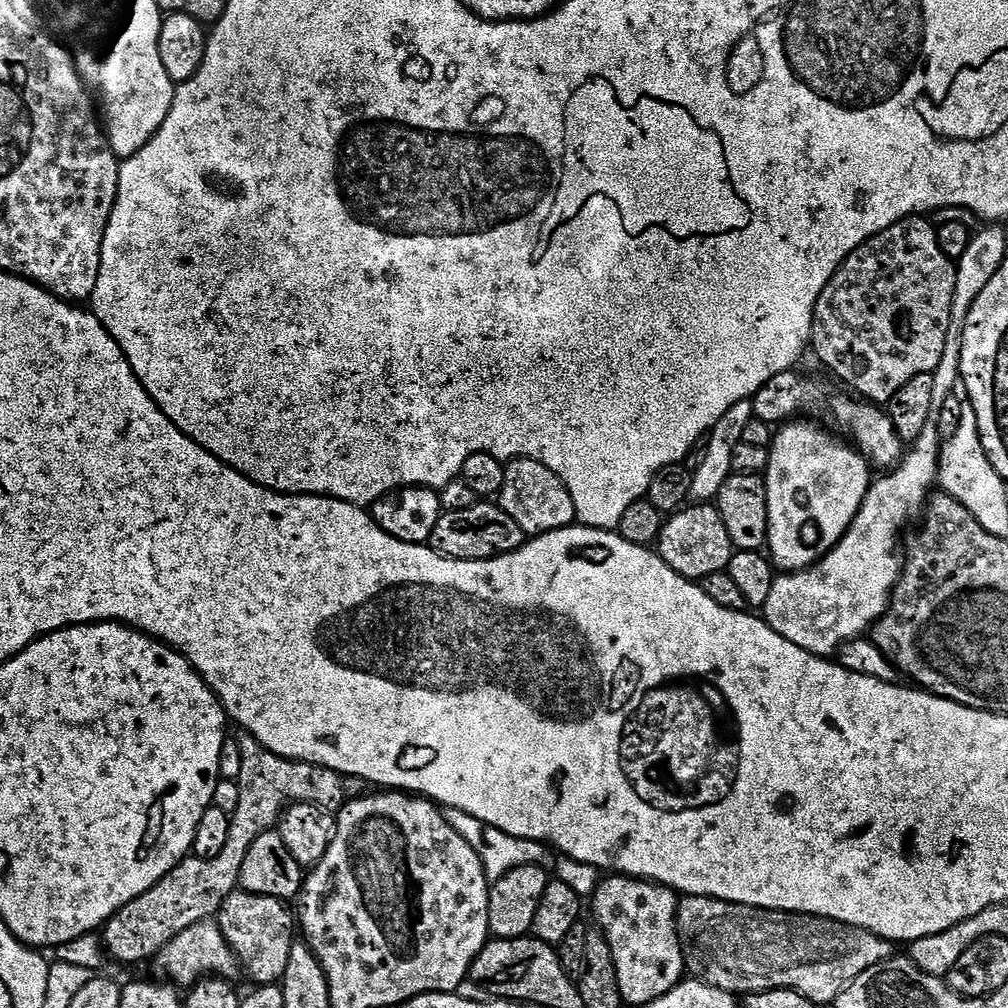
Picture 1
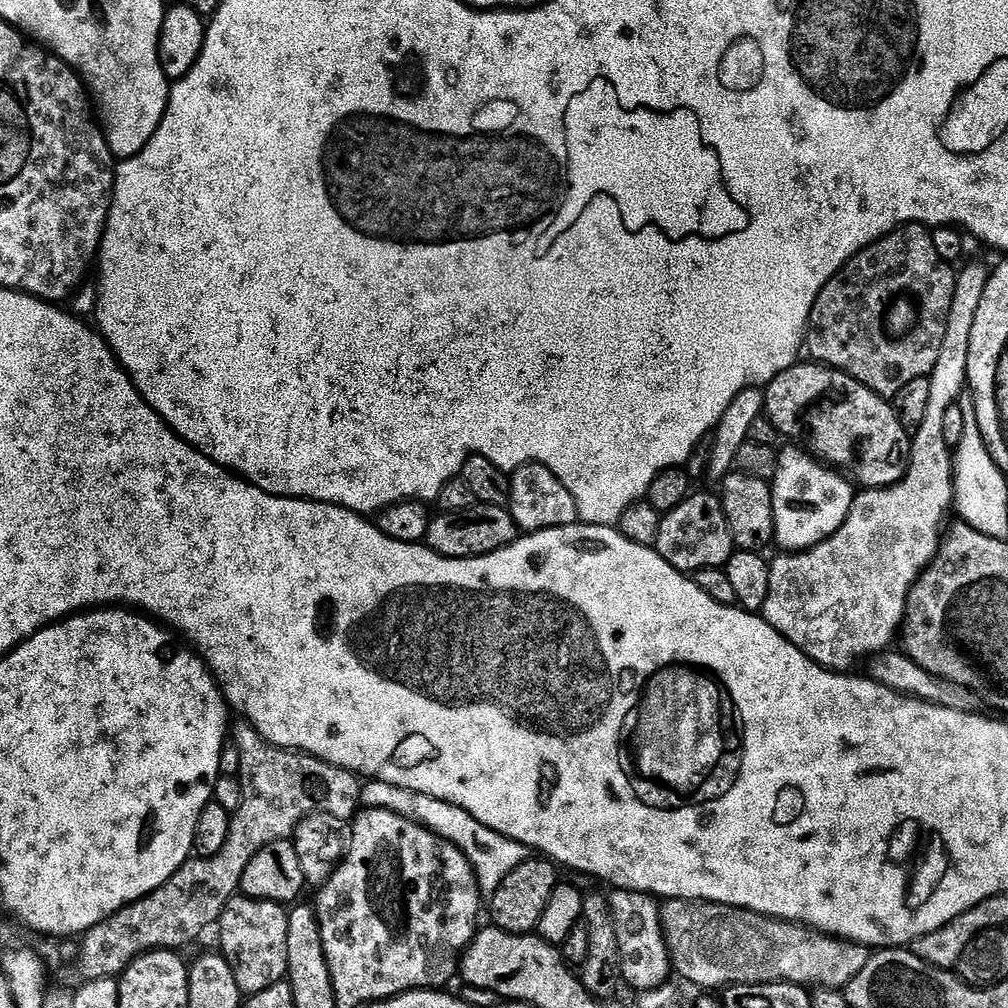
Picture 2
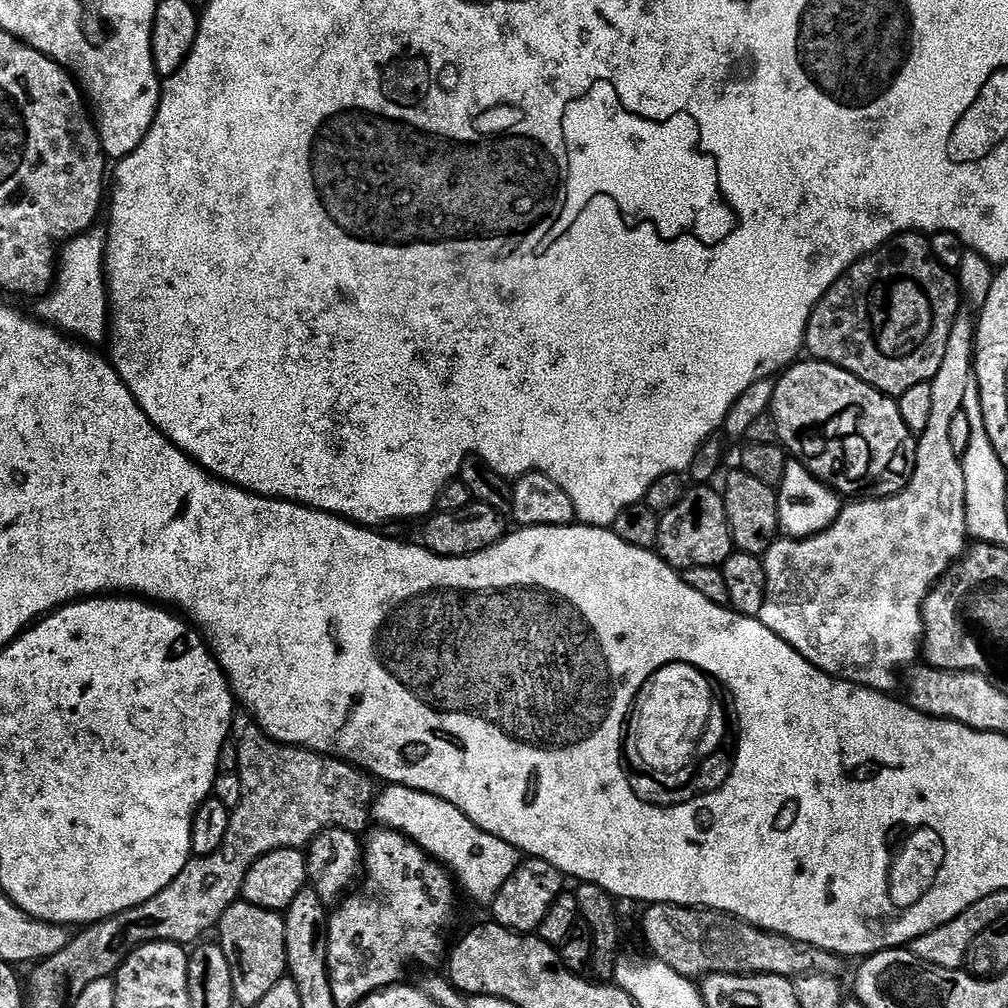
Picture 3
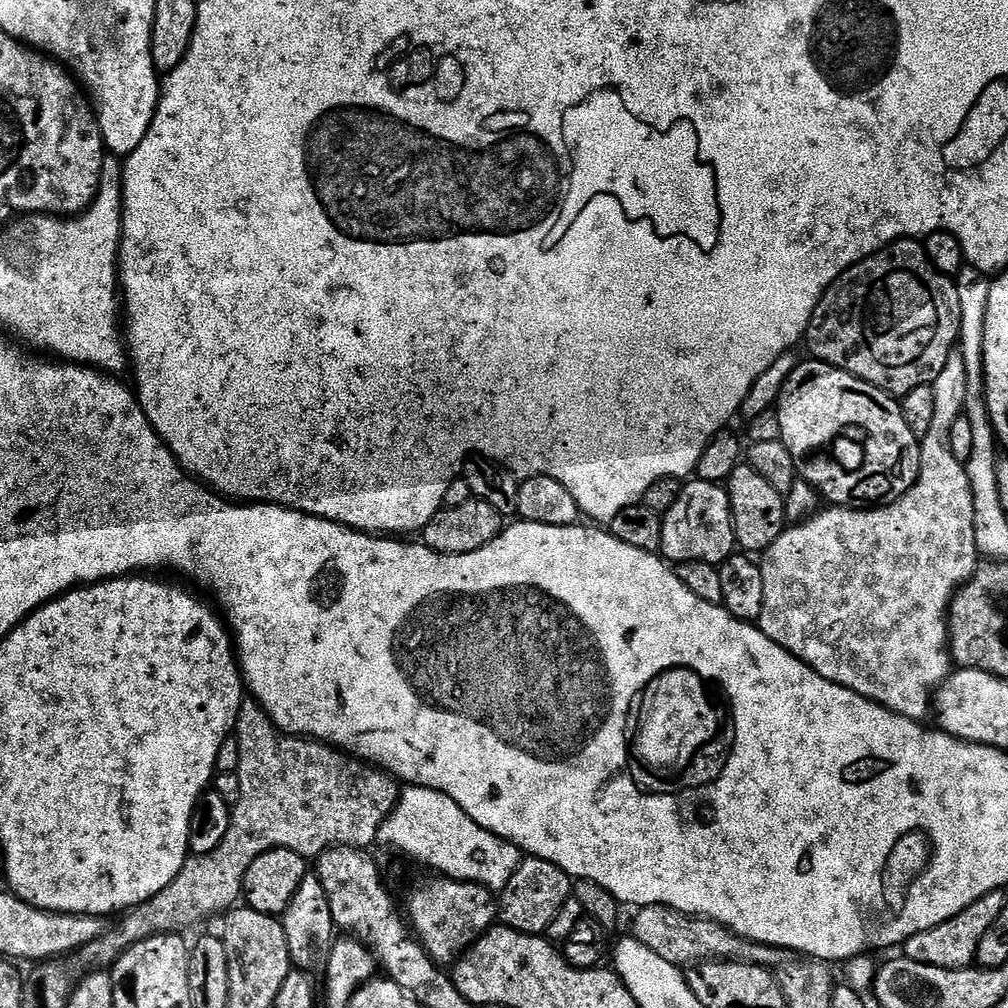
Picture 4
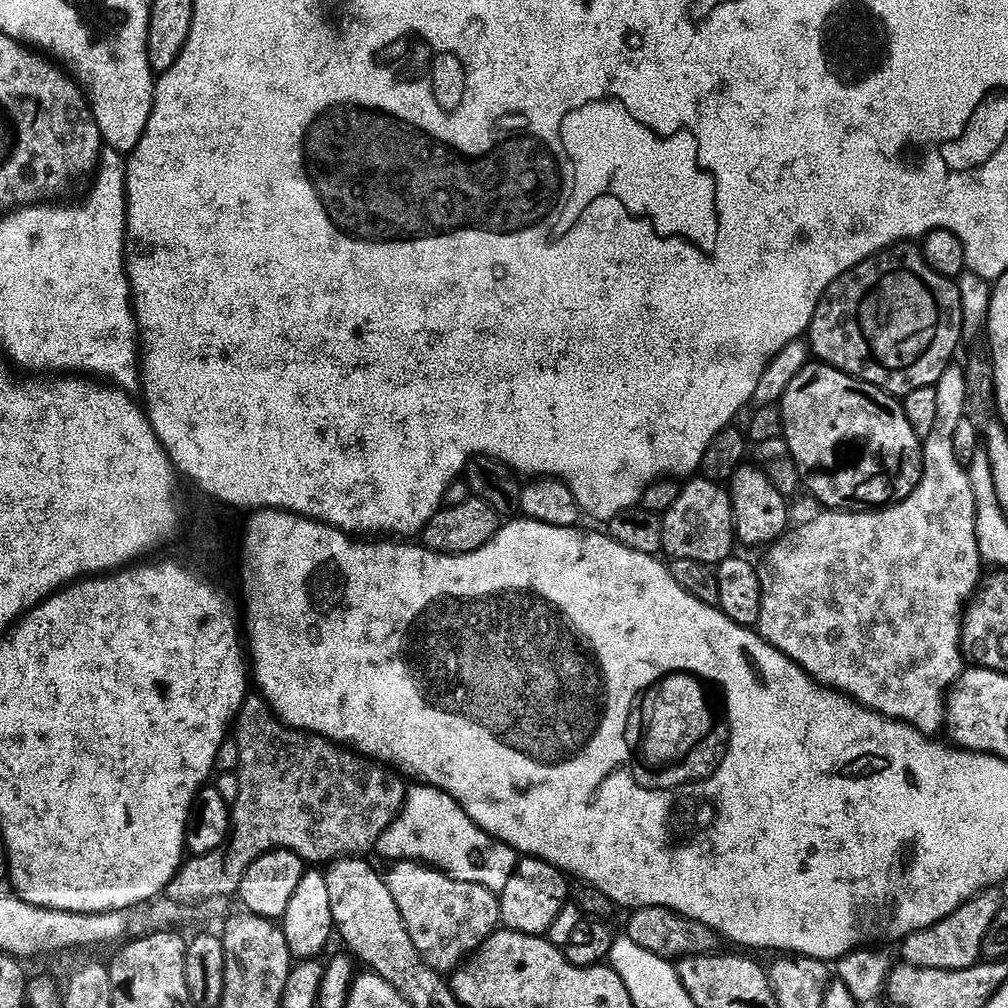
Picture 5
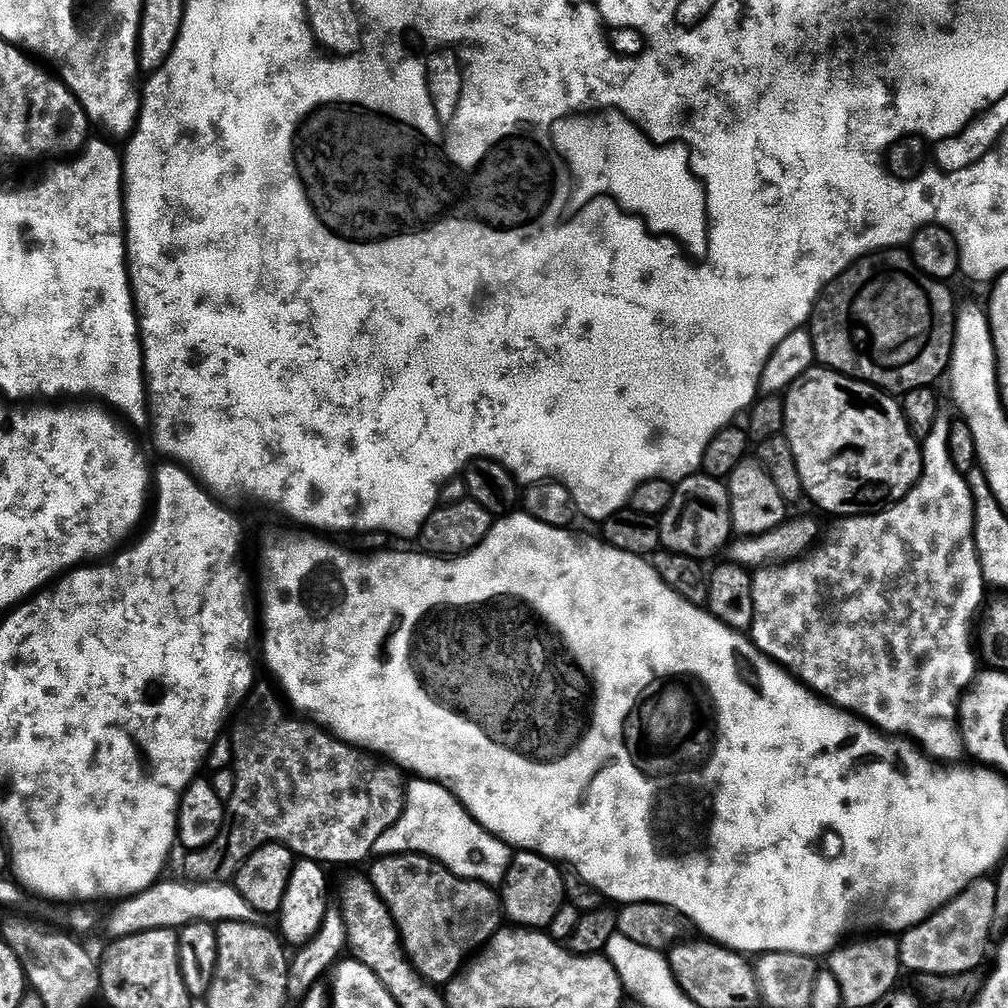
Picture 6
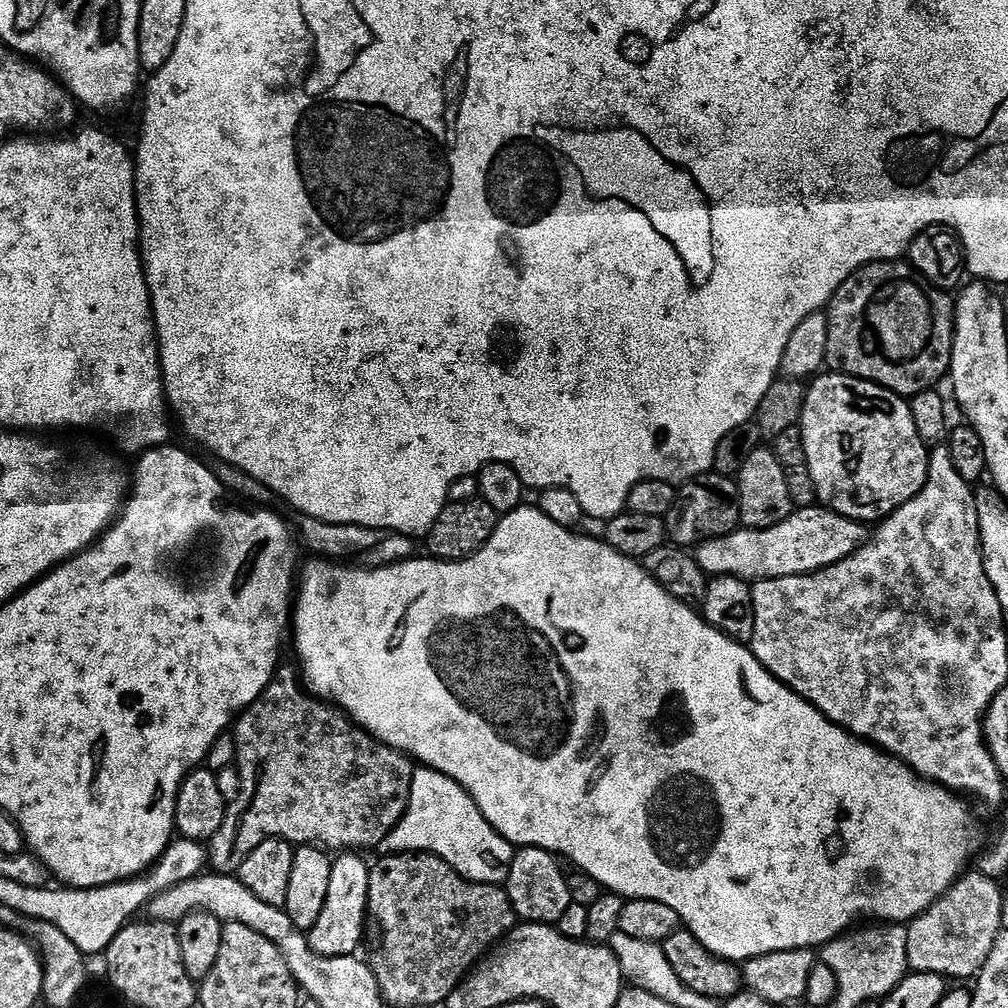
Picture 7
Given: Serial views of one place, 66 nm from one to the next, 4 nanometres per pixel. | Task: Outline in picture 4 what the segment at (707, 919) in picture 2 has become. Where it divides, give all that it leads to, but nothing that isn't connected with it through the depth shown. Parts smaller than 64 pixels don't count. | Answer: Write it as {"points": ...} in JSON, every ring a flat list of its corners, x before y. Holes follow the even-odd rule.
{"points":[[645,904,632,920,631,935,642,946,654,950,658,958,677,966,692,966,703,961,740,961,746,964,779,966,785,963,783,948,771,948,769,944,754,944,737,932,730,932,717,920,705,920,667,908,665,904]]}

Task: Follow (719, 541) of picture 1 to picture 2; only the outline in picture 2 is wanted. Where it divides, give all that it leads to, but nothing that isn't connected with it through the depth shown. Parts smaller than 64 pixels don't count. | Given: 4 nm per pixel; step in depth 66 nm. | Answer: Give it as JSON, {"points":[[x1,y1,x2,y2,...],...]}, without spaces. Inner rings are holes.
{"points":[[696,490,682,502,682,506,663,513,654,547,667,564,685,574,723,568,732,556,734,545,719,495,712,493,711,496]]}

